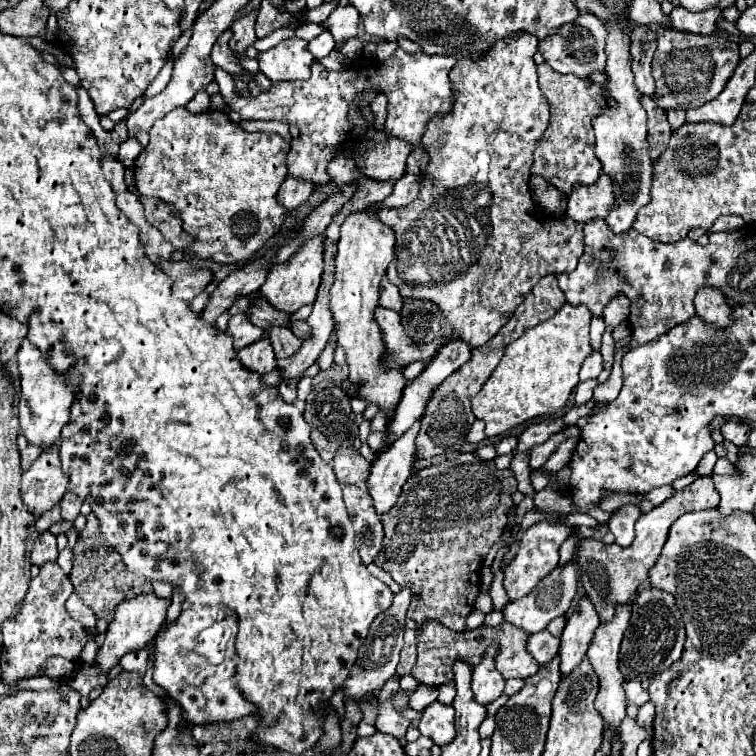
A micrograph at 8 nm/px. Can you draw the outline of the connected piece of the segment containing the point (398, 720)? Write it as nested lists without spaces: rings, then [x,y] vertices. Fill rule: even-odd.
[[[398,678],[396,680],[388,680],[382,690],[380,690],[380,696],[378,696],[378,704],[380,704],[380,712],[378,712],[378,718],[376,718],[376,730],[384,732],[384,734],[390,734],[394,738],[404,738],[406,734],[406,728],[410,726],[410,720],[402,718],[396,708],[392,706],[392,696],[398,692]]]

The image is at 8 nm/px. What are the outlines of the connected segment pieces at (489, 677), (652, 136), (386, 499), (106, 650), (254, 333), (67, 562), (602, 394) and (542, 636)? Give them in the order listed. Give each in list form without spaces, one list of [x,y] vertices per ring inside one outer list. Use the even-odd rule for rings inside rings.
[[[494,646],[488,648],[482,662],[474,666],[474,672],[472,672],[474,700],[482,706],[488,706],[496,698],[500,698],[504,692],[504,684],[506,684],[506,680],[494,668],[494,650],[496,650]]]
[[[640,96],[644,110],[648,112],[648,142],[652,162],[658,162],[660,154],[668,148],[668,140],[672,136],[672,128],[666,120],[666,112],[654,104],[650,96]]]
[[[420,420],[414,424],[414,428],[406,432],[406,436],[398,438],[372,464],[368,494],[374,500],[374,508],[378,516],[390,512],[390,508],[398,502],[402,486],[414,468],[414,450],[416,450],[414,440],[416,440],[418,428],[420,428]]]
[[[154,592],[150,594],[138,594],[132,600],[124,600],[122,604],[118,604],[116,608],[116,616],[114,620],[108,624],[106,630],[106,640],[98,652],[96,658],[96,666],[104,672],[108,672],[112,666],[118,664],[118,660],[132,650],[140,650],[146,648],[146,644],[156,636],[156,632],[162,628],[164,620],[166,620],[166,610],[170,606],[170,598],[158,598]]]
[[[236,314],[228,320],[228,334],[232,334],[232,342],[234,342],[234,348],[240,350],[240,348],[246,348],[250,344],[254,344],[256,340],[262,338],[264,330],[260,330],[258,326],[250,324],[244,314]]]
[[[67,546],[62,551],[59,552],[59,556],[57,558],[57,564],[64,570],[66,574],[69,574],[72,569],[72,558],[73,558],[73,551],[72,549]]]
[[[624,350],[616,352],[616,360],[614,360],[614,366],[612,366],[612,374],[610,374],[610,380],[596,386],[594,390],[594,400],[596,402],[610,402],[610,400],[616,400],[618,398],[618,392],[622,388],[622,368],[620,368],[620,362],[622,362],[622,354]]]
[[[548,630],[532,634],[528,640],[528,652],[540,664],[548,664],[558,654],[558,648],[560,648],[560,640],[556,636],[552,636]]]

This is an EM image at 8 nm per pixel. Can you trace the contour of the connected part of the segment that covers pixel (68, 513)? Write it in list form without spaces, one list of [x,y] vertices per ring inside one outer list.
[[[66,494],[66,496],[62,498],[60,506],[62,506],[62,518],[68,520],[68,522],[74,522],[74,520],[78,518],[78,514],[80,514],[82,500],[80,500],[78,496],[74,496],[74,494]]]

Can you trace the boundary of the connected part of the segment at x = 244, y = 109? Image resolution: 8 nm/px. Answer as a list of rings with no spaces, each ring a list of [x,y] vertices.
[[[398,48],[386,60],[362,58],[362,62],[358,60],[352,68],[342,72],[326,70],[320,62],[314,62],[312,76],[308,80],[272,84],[272,88],[260,96],[240,96],[230,90],[234,88],[232,76],[220,68],[216,68],[216,82],[228,108],[238,112],[242,120],[280,120],[296,124],[300,128],[300,136],[294,138],[294,146],[288,154],[288,174],[312,180],[314,184],[330,184],[332,178],[328,174],[328,164],[336,158],[334,148],[352,140],[354,126],[348,120],[352,104],[360,110],[360,102],[370,104],[376,94],[384,92],[388,98],[386,134],[402,138],[408,144],[416,144],[422,140],[428,120],[452,110],[454,94],[448,72],[454,64],[454,56],[428,56],[422,52],[408,54]]]

